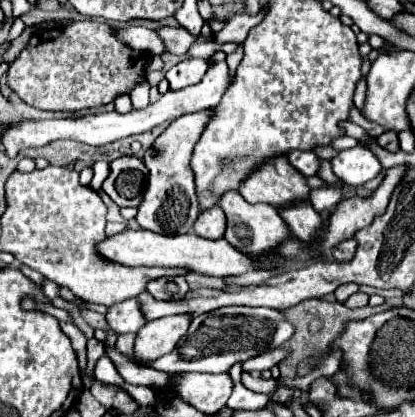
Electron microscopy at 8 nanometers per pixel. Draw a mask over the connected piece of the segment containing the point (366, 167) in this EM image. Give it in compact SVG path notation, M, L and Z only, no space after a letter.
M355 146L339 152L331 160L331 166L335 176L349 186L363 186L383 170L379 158L365 146Z

